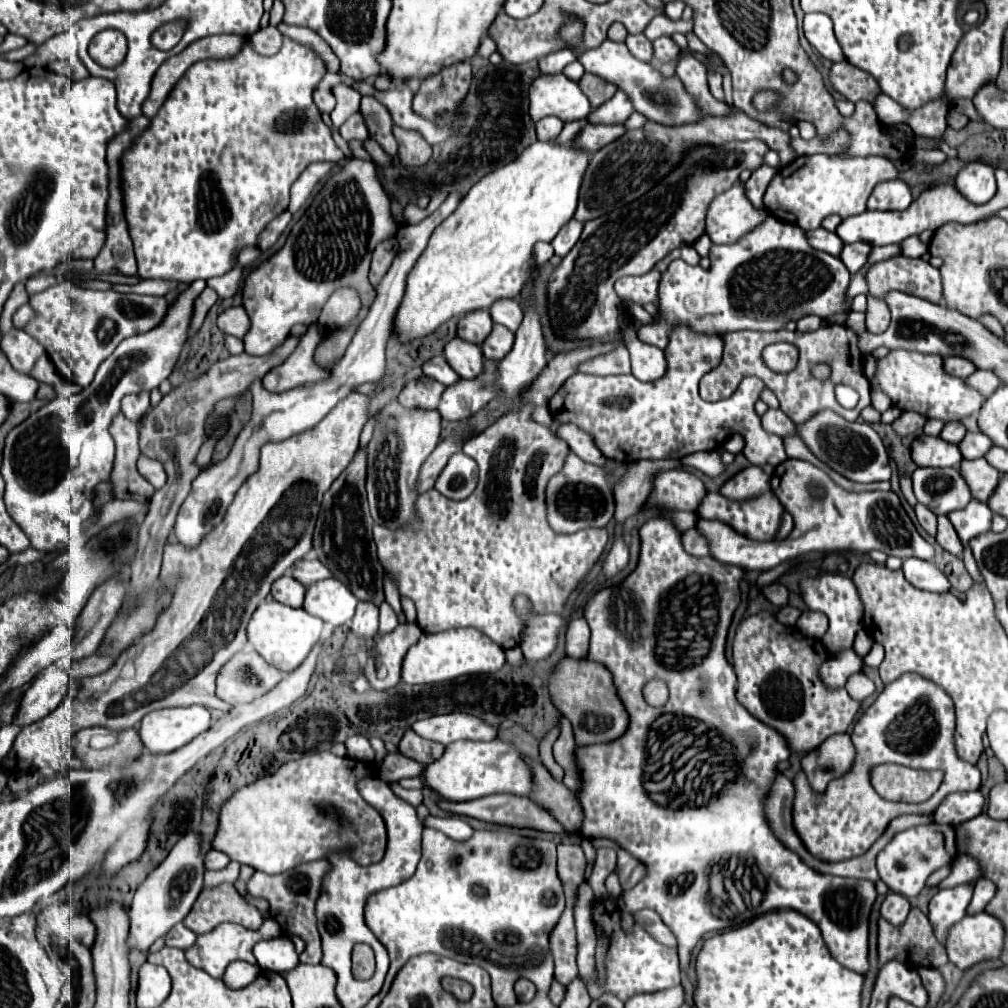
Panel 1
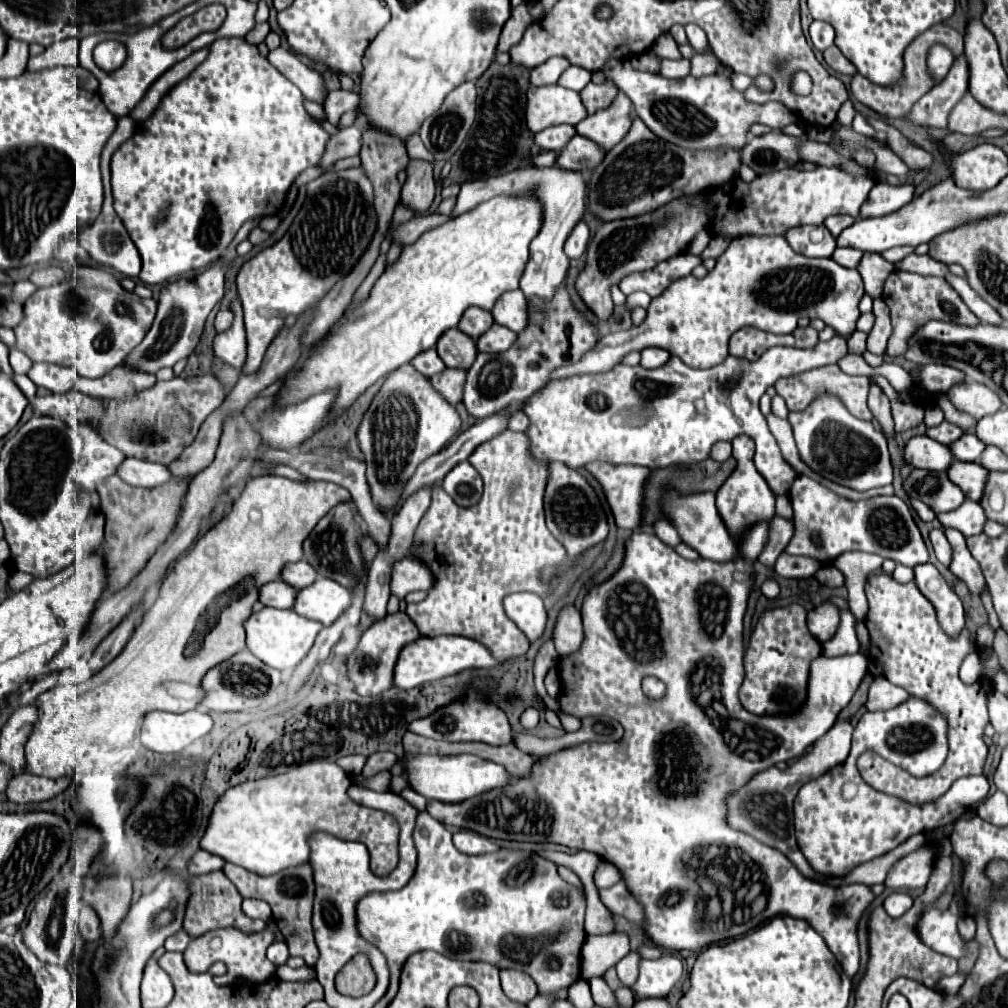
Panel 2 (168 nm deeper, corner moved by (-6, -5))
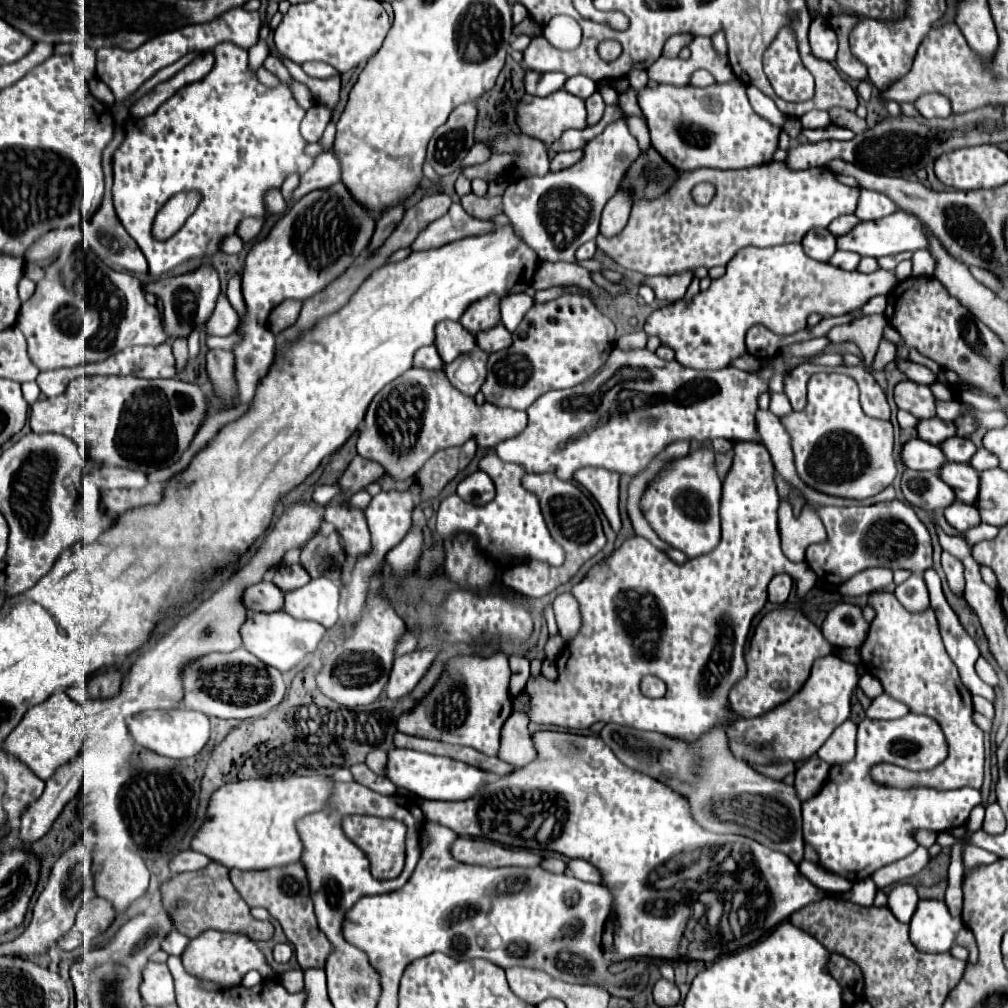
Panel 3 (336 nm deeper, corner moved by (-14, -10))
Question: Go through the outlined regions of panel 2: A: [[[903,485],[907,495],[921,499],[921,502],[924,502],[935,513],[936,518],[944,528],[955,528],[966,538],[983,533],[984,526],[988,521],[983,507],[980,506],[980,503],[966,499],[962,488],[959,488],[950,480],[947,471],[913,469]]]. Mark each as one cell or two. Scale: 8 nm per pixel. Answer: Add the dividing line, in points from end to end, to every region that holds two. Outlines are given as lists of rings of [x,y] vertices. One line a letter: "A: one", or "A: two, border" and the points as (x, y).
A: two, border (966, 500), (957, 508), (936, 515)

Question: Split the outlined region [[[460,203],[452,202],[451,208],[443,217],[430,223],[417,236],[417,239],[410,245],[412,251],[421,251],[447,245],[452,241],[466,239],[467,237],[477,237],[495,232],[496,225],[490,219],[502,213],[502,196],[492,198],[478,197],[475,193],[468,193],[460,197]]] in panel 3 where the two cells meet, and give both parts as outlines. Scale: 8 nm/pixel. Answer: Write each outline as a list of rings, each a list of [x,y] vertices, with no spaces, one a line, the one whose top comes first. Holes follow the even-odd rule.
[[[471,192],[460,198],[460,205],[468,215],[490,220],[502,213],[502,196],[484,198]]]
[[[452,202],[449,211],[423,229],[410,248],[412,251],[436,248],[459,239],[490,234],[498,226],[493,221],[468,215],[460,203]]]

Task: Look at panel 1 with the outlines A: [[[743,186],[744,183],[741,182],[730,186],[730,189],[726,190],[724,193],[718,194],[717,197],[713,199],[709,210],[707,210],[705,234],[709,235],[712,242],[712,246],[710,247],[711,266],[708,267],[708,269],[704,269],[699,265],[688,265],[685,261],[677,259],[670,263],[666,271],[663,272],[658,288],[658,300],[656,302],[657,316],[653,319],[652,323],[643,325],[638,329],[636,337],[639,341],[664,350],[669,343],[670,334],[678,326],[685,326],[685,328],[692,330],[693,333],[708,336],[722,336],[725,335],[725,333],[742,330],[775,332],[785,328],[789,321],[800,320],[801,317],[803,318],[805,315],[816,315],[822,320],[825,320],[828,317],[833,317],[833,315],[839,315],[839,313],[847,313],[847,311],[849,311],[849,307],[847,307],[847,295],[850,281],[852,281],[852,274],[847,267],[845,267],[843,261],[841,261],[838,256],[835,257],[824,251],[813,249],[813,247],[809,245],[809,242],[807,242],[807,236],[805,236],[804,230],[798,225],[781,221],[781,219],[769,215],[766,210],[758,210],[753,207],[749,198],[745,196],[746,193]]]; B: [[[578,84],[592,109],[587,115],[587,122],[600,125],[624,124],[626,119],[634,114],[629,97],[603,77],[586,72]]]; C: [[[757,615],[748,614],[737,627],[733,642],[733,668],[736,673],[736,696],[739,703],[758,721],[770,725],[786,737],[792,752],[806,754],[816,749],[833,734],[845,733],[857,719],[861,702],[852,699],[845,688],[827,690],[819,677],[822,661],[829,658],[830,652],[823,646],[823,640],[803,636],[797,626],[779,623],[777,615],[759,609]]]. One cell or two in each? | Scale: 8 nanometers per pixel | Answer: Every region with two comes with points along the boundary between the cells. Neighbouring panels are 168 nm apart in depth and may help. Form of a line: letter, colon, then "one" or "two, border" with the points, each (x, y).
A: two, border (769, 215), (738, 240), (732, 243), (712, 244)
B: two, border (618, 90), (605, 100), (592, 110)
C: one

